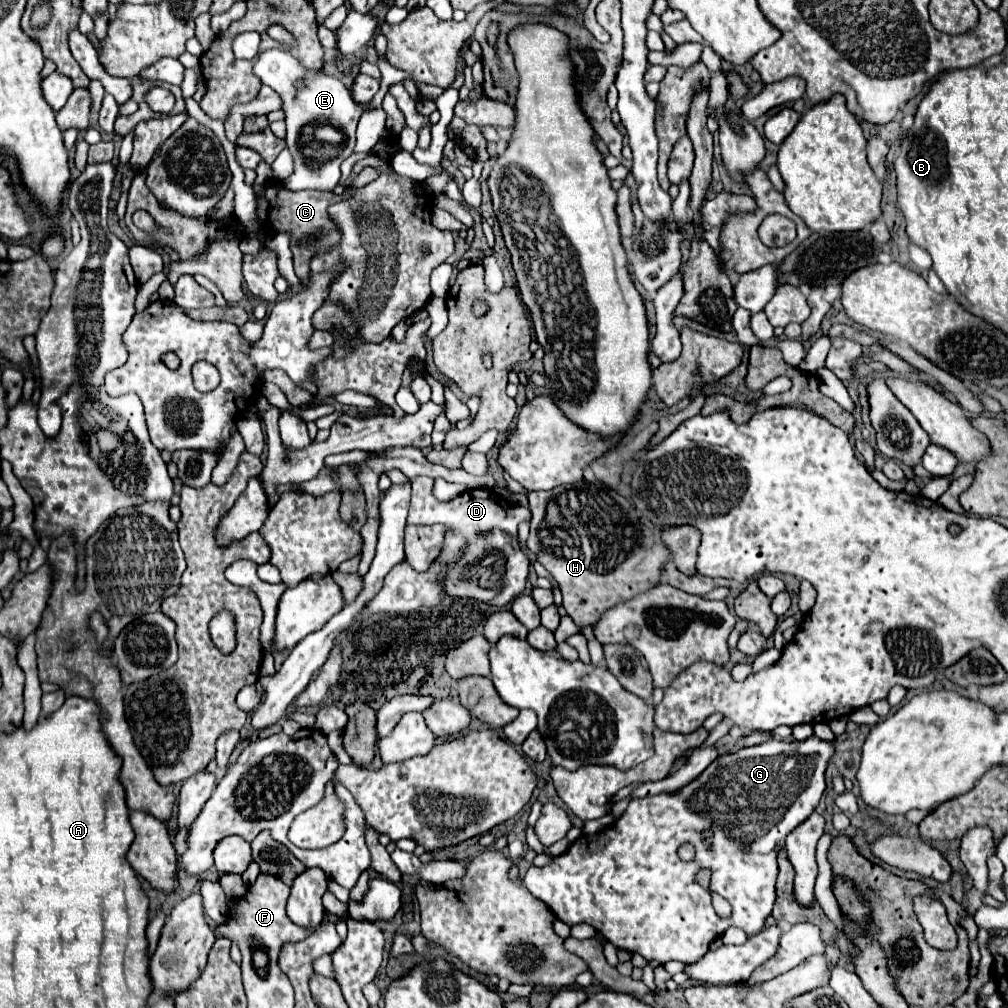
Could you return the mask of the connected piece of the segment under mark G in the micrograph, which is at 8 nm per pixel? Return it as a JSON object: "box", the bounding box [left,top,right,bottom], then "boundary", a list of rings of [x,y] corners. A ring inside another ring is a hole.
{"box":[523,736,835,962],"boundary":[[[809,736],[795,744],[771,738],[769,742],[741,748],[733,754],[721,754],[703,770],[701,776],[681,790],[649,798],[633,798],[621,818],[617,818],[605,832],[583,834],[551,864],[543,868],[531,866],[523,884],[565,924],[573,926],[587,922],[613,946],[639,952],[647,962],[697,962],[697,958],[707,954],[709,944],[729,926],[737,926],[749,936],[763,928],[763,922],[771,914],[775,902],[777,876],[777,866],[763,866],[763,856],[769,856],[779,848],[793,826],[799,826],[815,810],[825,792],[825,770],[833,754],[835,742],[821,742],[817,736]],[[685,842],[695,846],[693,862],[681,862],[677,856],[677,848]],[[699,868],[709,868],[713,872],[709,888],[701,888],[695,882],[695,872]],[[711,892],[729,900],[733,906],[731,918],[719,918],[715,914],[711,906]]]}

